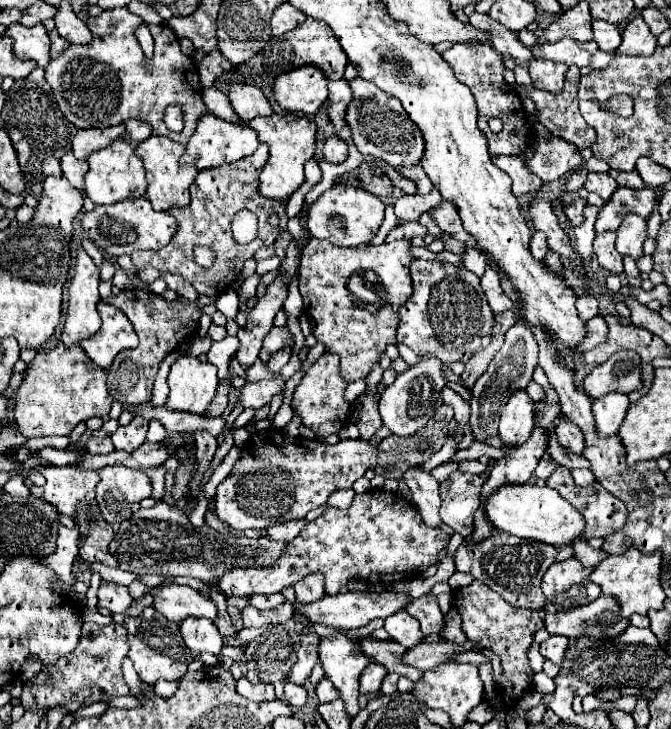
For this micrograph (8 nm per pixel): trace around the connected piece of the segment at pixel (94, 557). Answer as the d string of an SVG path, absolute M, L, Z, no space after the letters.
M75 465L37 467L33 471L41 473L47 479L47 483L43 487L31 487L31 495L37 499L43 499L45 503L51 503L59 515L77 519L77 523L79 523L79 541L77 541L79 555L89 563L103 563L109 567L117 567L115 557L111 557L107 551L115 533L113 533L111 525L107 525L107 521L101 517L99 505L95 503L95 487L99 483L99 475L95 471L81 471Z

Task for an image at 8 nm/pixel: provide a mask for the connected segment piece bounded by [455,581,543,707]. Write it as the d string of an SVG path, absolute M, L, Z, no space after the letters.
M473 581L467 587L455 591L455 607L463 619L463 633L467 639L483 649L491 649L501 659L501 681L495 683L495 693L505 707L515 707L517 701L533 689L533 669L529 665L527 651L533 643L533 635L543 627L543 619L537 611L511 607L501 595L491 591L485 583Z

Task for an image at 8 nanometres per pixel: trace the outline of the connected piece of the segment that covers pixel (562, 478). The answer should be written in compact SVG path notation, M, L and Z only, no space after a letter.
M559 465L559 467L549 475L547 487L559 491L559 495L565 497L571 505L575 505L575 509L583 515L583 519L585 519L583 539L587 539L587 541L593 539L593 537L607 537L609 533L613 533L613 531L617 531L617 529L621 529L621 527L625 525L625 519L627 519L627 509L625 509L625 505L623 505L617 497L613 497L611 493L607 493L599 483L593 483L593 485L589 485L589 487L577 487L577 485L573 483L571 471Z

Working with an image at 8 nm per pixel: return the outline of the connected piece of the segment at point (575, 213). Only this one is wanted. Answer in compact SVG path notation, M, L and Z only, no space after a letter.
M577 199L577 201L573 201L571 205L565 205L563 207L563 211L565 211L565 215L567 215L567 219L569 219L569 223L573 225L573 227L577 227L579 223L583 223L583 207L587 205L587 201L585 199Z

